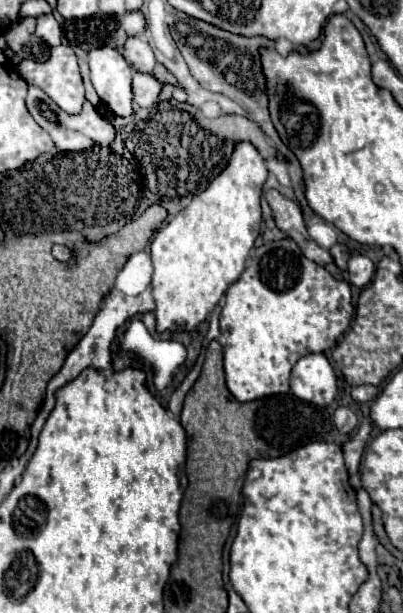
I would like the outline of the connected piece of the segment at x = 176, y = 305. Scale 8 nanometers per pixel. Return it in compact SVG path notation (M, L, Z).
M238 143L234 149L234 155L228 163L228 167L208 185L204 193L194 197L194 201L182 209L168 225L158 229L156 237L150 243L150 255L152 255L152 295L156 303L156 331L194 331L218 305L218 301L224 297L226 289L240 277L240 273L246 267L246 259L250 249L254 247L254 241L260 233L262 223L262 211L260 211L260 197L262 197L262 185L268 177L268 169L264 163L264 157L252 143Z

